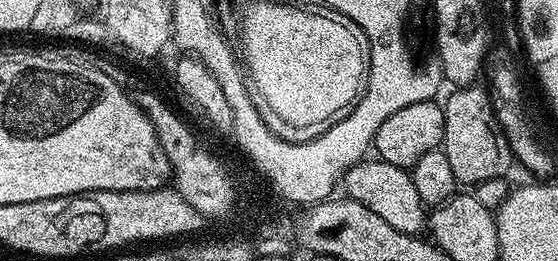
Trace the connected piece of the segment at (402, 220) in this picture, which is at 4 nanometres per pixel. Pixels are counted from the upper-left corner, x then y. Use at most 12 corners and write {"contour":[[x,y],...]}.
{"contour":[[354,164],[342,190],[398,232],[423,235],[426,207],[403,166]]}

